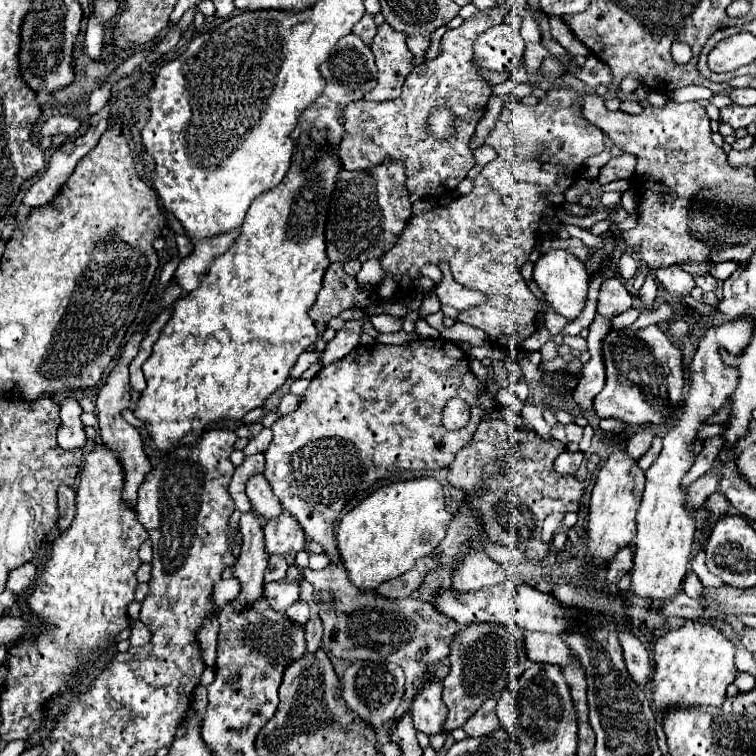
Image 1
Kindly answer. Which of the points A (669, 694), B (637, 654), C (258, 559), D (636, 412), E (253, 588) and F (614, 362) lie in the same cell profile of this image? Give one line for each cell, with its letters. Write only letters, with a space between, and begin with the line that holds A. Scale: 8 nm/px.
A
B
C E
D F

